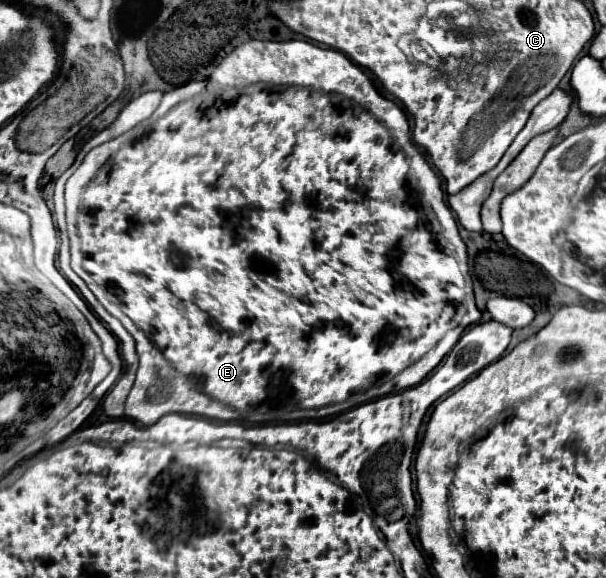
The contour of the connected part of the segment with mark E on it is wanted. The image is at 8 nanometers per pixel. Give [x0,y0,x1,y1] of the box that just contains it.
[65,39,482,425]

